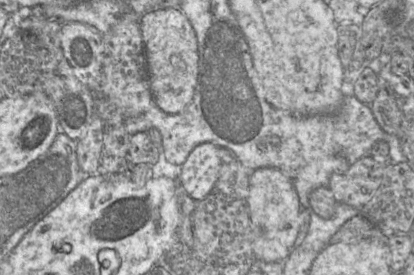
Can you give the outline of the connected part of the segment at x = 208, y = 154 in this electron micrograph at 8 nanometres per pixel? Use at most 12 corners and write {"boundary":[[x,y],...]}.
{"boundary":[[196,146],[178,179],[195,200],[206,198],[219,177],[219,147]]}

